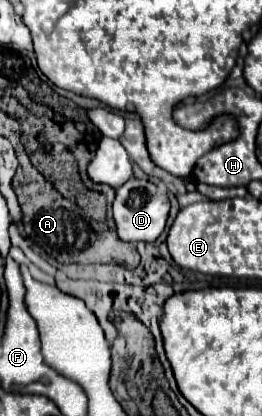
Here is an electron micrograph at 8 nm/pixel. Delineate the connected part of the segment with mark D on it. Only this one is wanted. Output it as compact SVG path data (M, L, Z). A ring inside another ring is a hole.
M131 178L123 186L117 188L113 202L113 218L115 226L119 228L119 238L127 242L155 242L157 236L163 232L167 216L169 216L169 198L167 194L161 194L155 184L147 180L135 180Z

